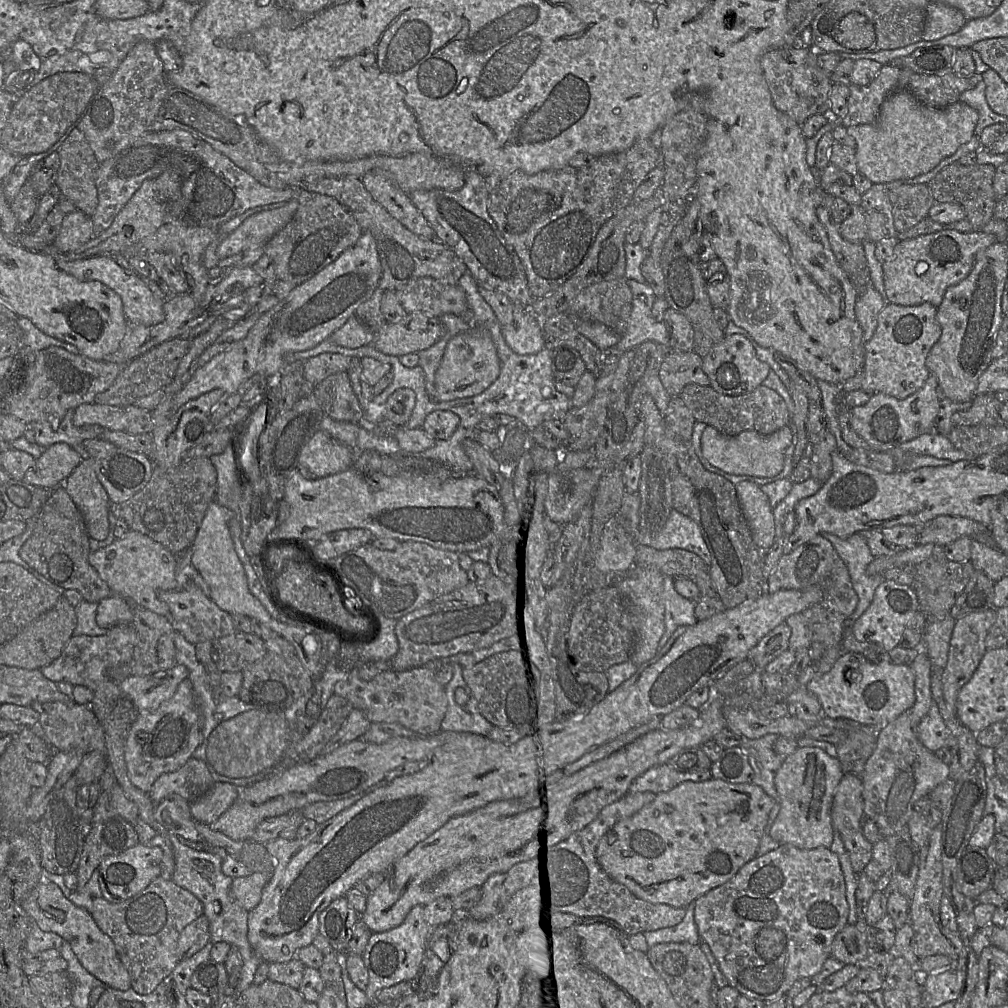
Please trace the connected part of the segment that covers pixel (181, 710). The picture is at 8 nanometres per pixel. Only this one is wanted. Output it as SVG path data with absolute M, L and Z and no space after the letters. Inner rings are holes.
M187 678L180 683L171 699L154 711L139 713L130 727L124 753L132 784L149 793L161 775L184 766L203 741L202 726L203 718L195 700L192 683Z

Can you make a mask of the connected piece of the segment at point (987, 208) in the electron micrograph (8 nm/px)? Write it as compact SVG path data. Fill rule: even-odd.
M956 161L943 168L927 185L935 202L961 205L974 231L980 231L993 218L996 204L993 190L995 171L996 168L992 164L961 165Z

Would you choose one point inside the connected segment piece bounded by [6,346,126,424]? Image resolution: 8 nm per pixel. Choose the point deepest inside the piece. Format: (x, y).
(57, 380)

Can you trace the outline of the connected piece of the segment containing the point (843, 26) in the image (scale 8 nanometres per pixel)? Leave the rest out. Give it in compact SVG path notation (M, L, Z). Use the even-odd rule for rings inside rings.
M851 12L840 23L837 40L855 50L868 48L876 40L874 26L865 15Z

